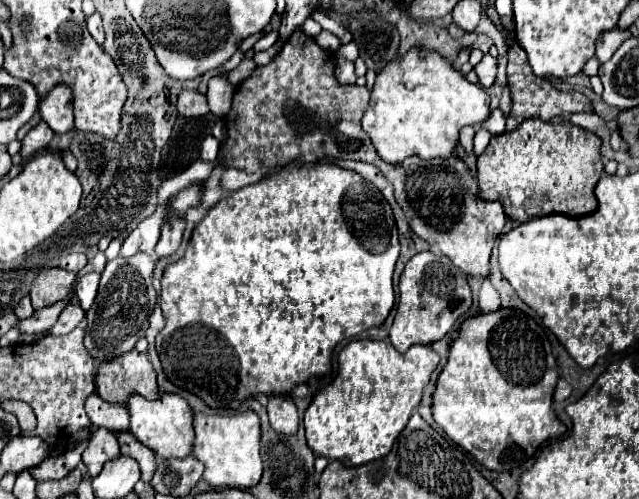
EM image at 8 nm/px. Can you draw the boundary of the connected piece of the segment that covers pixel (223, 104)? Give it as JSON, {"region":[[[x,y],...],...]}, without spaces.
{"region":[[[217,75],[209,79],[209,91],[207,91],[207,99],[209,99],[209,107],[211,113],[223,117],[227,115],[227,111],[231,109],[231,99],[233,99],[233,85],[227,81],[227,75]]]}

